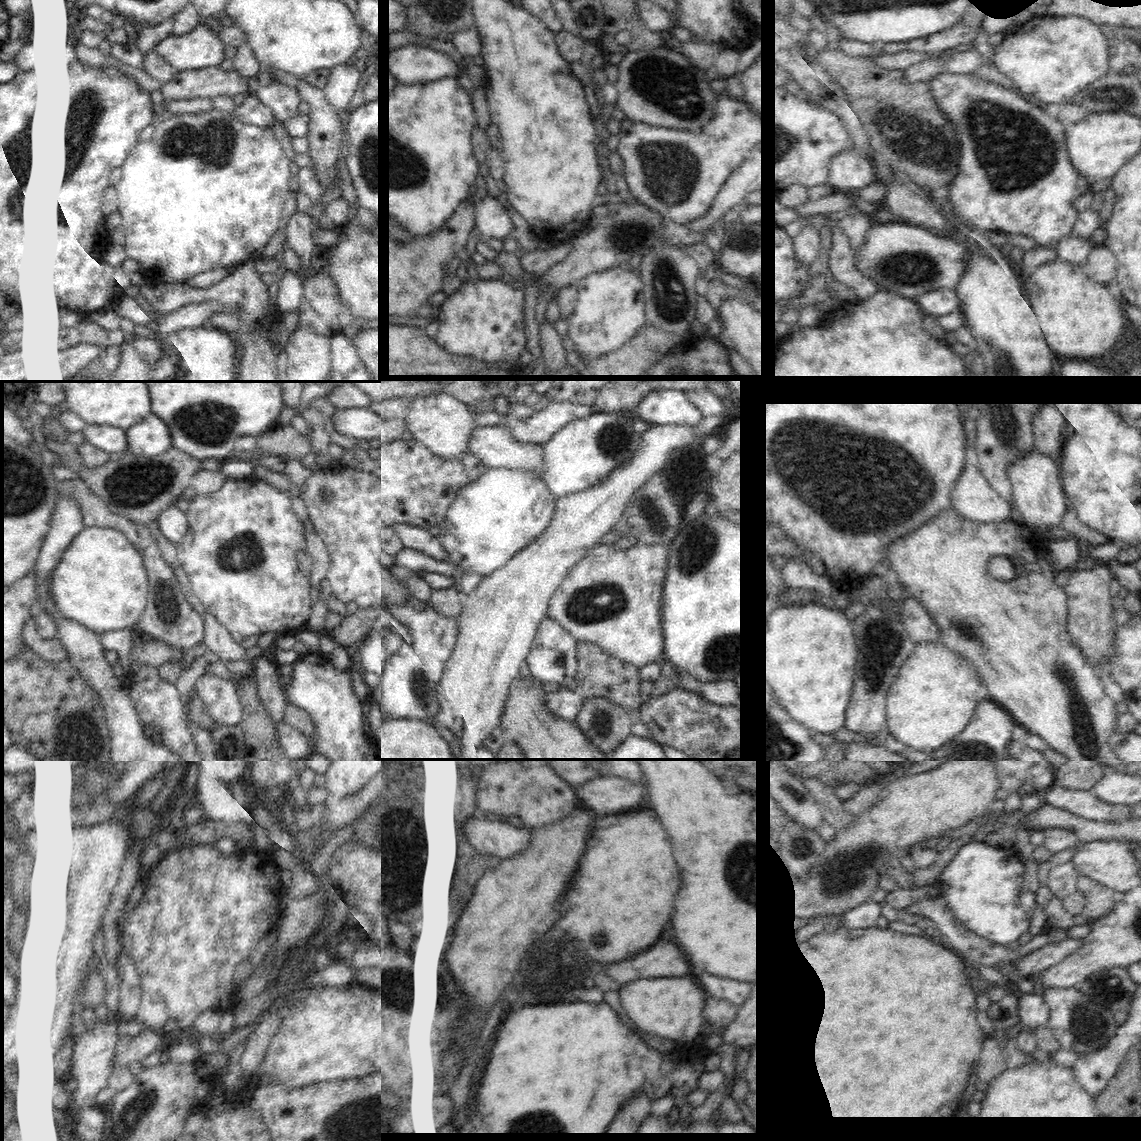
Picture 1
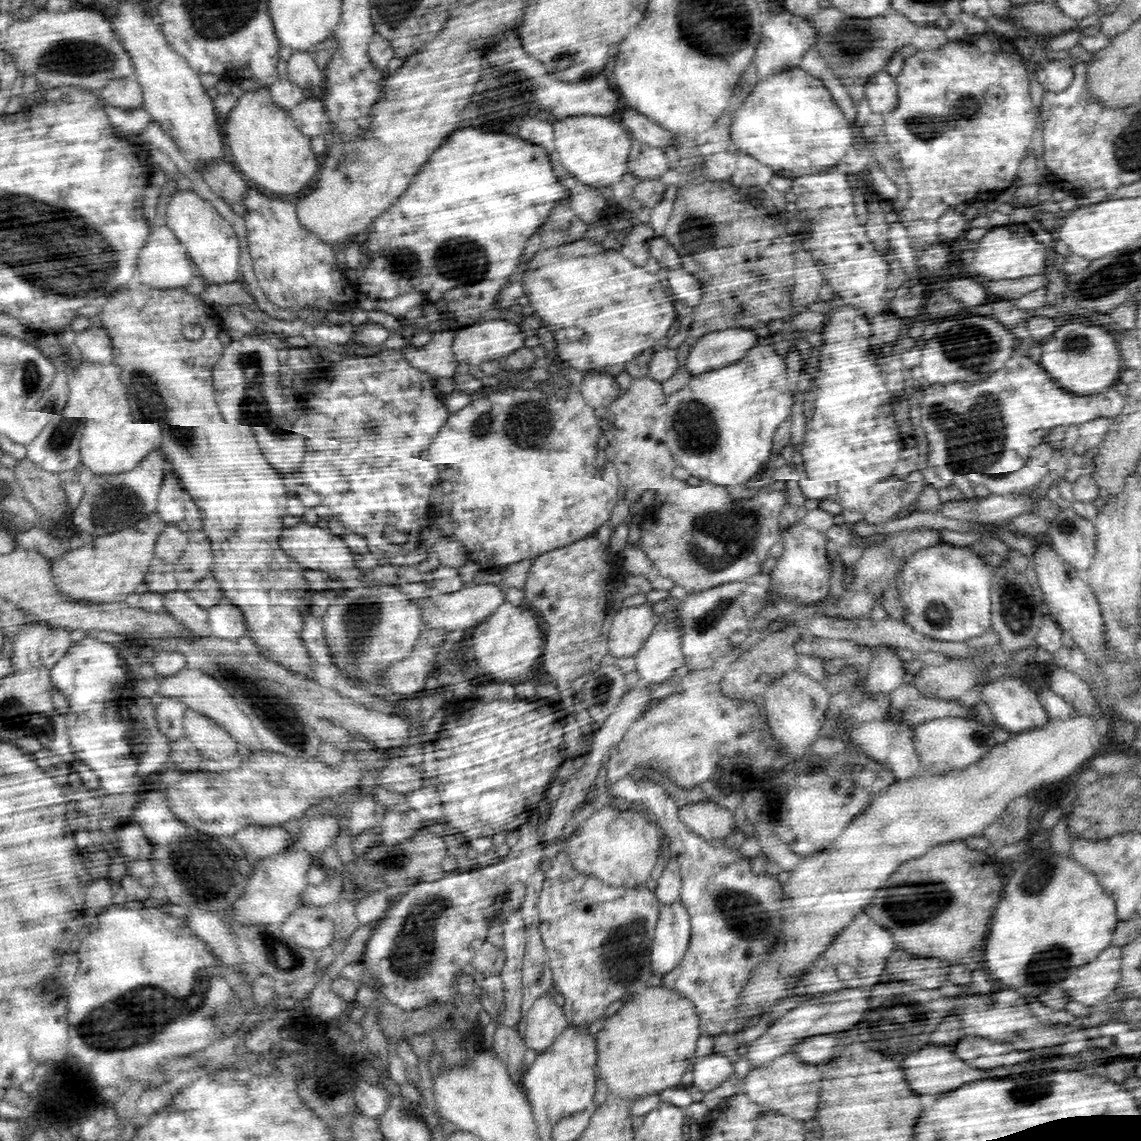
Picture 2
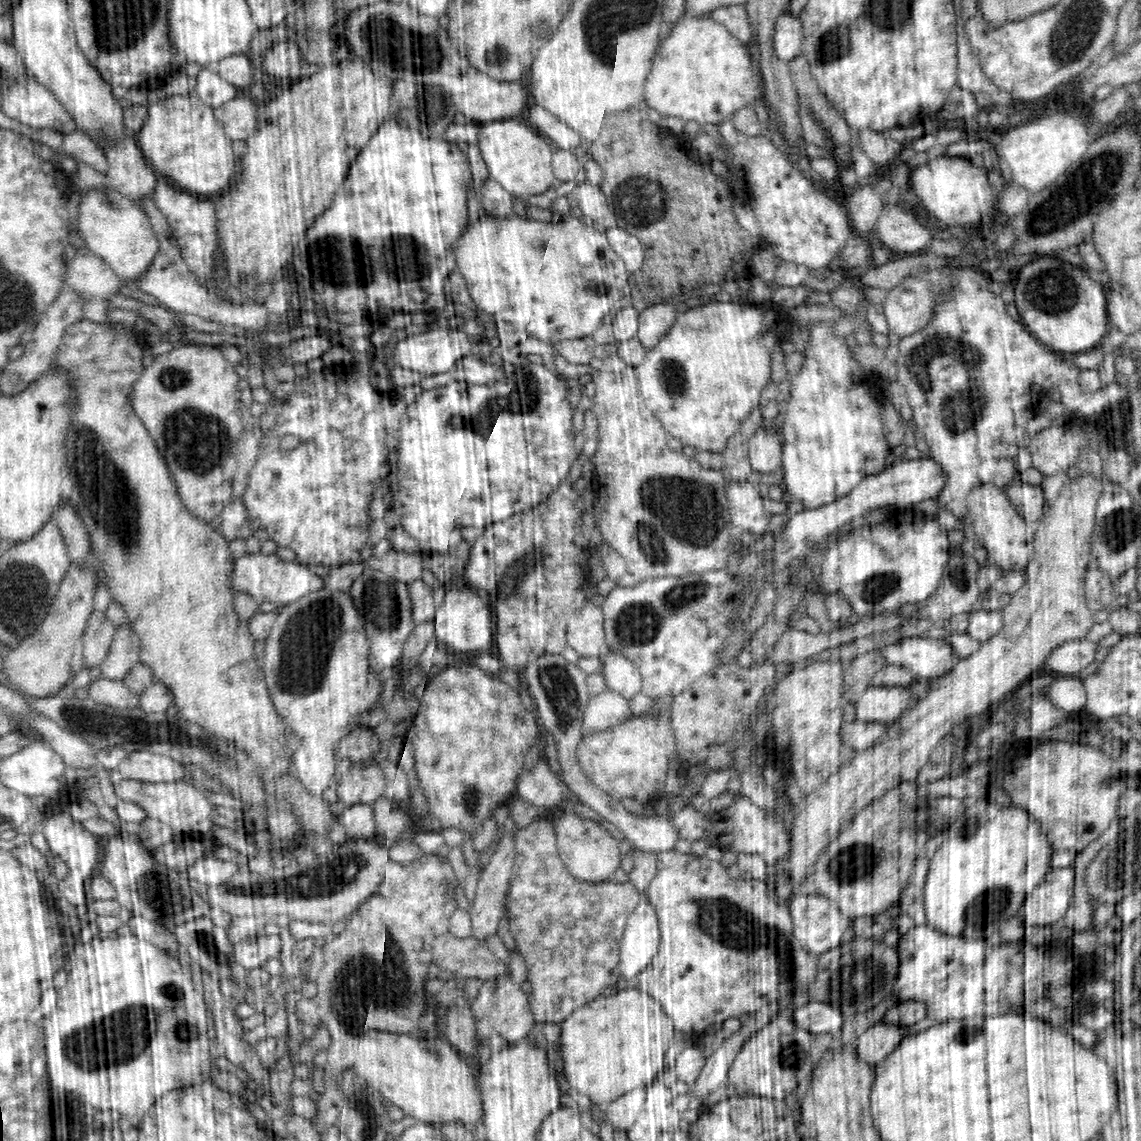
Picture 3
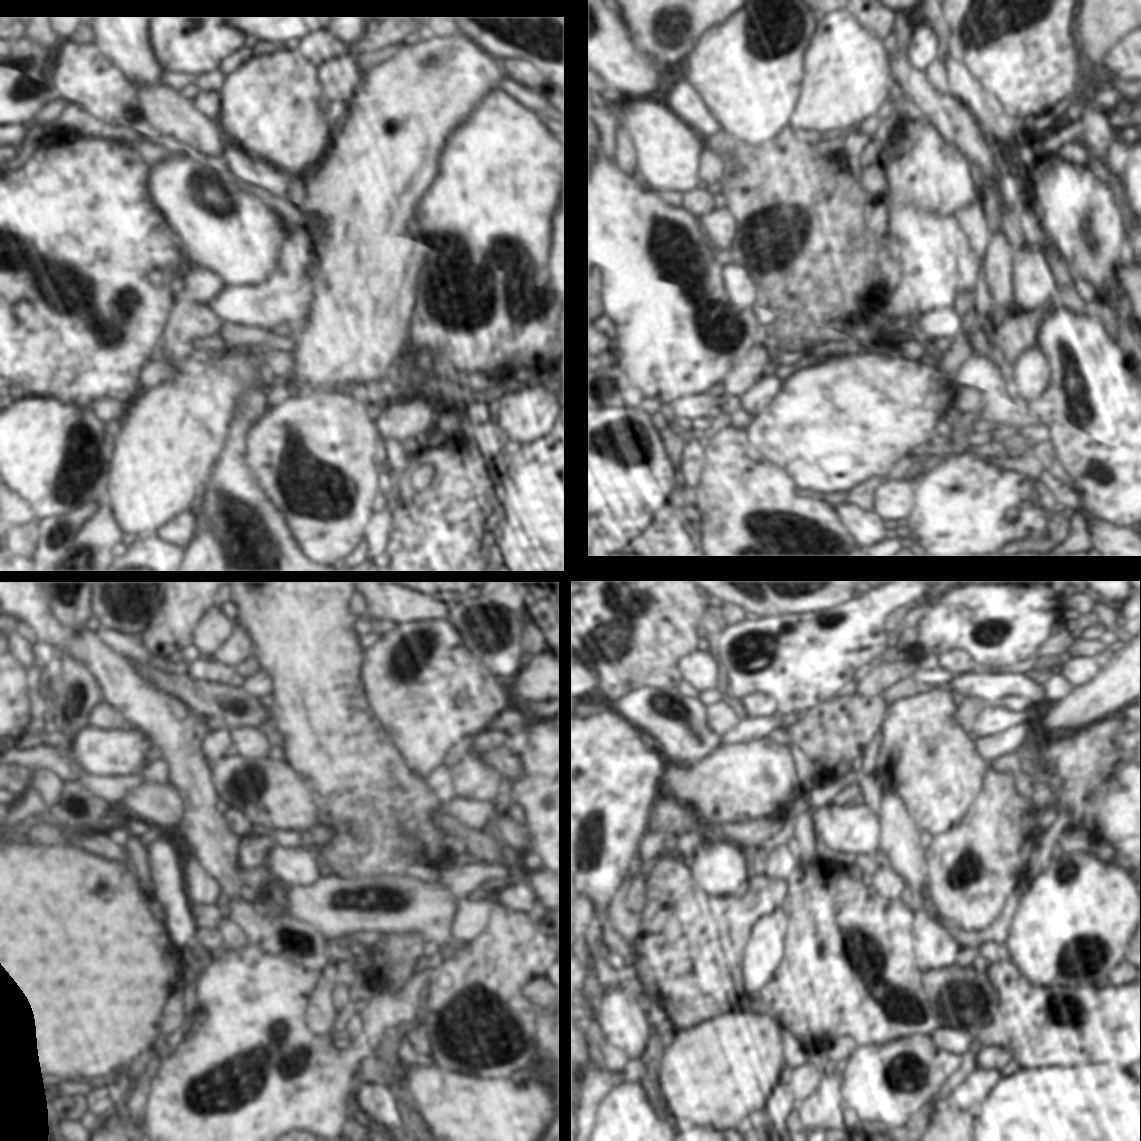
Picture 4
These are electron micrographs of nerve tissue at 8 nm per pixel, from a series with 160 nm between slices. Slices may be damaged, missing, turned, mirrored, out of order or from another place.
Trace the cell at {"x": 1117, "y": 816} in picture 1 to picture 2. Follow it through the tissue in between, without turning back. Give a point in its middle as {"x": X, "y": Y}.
{"x": 177, "y": 603}

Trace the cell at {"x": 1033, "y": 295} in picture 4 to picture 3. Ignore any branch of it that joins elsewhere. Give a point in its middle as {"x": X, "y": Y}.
{"x": 900, "y": 233}

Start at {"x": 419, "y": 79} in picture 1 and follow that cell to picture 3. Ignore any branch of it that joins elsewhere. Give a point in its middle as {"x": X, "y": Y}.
{"x": 654, "y": 323}

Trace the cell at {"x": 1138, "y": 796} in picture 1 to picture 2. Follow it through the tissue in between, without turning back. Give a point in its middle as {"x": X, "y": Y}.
{"x": 227, "y": 622}

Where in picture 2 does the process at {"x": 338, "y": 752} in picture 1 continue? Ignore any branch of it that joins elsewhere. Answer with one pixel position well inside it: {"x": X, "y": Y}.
{"x": 1007, "y": 253}

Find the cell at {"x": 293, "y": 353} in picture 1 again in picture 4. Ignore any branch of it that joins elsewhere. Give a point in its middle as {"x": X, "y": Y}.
{"x": 698, "y": 669}

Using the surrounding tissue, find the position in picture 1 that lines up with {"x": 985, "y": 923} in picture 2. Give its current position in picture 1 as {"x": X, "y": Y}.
{"x": 649, "y": 622}

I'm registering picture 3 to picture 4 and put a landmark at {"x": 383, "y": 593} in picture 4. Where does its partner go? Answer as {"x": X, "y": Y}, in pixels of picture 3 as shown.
{"x": 273, "y": 574}

